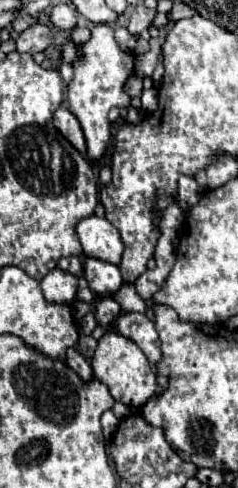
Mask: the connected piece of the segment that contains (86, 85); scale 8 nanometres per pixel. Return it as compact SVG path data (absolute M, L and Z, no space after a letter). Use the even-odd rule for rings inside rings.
M97 24L91 30L91 40L87 44L83 44L83 58L73 62L73 70L75 70L75 78L69 84L69 110L77 116L85 140L87 140L87 158L91 162L99 162L111 142L111 124L107 118L107 112L113 106L121 106L127 108L129 106L129 98L123 92L123 86L127 82L127 78L133 74L133 64L135 58L131 52L123 52L115 38L113 38L113 28L109 24Z

